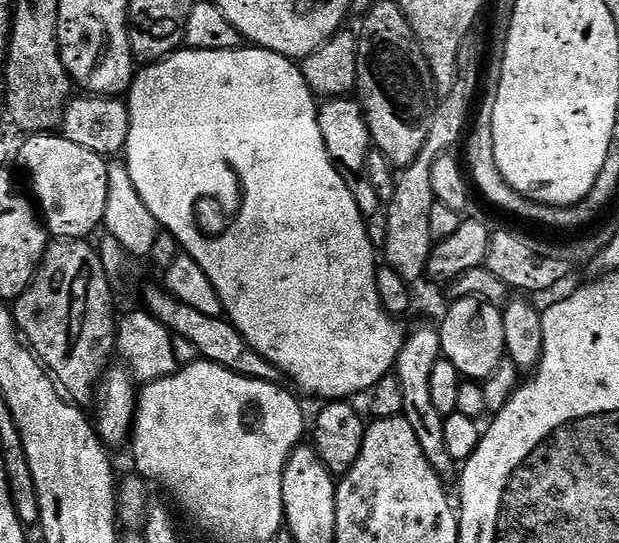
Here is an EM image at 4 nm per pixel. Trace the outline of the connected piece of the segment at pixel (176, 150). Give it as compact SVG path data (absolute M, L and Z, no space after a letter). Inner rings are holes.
M184 47L162 61L145 64L141 69L144 70L141 73L139 70L133 76L132 86L126 94L130 115L126 164L142 203L149 209L159 228L169 233L179 243L181 250L192 257L194 263L198 263L198 267L209 277L227 320L244 336L244 341L250 343L250 347L254 347L258 355L262 355L273 367L279 369L285 378L289 377L301 394L304 392L312 397L321 397L321 402L324 403L352 399L355 393L367 394L383 377L389 376L395 370L396 360L404 346L406 329L400 326L401 322L397 318L384 310L378 299L377 250L370 243L370 235L366 235L366 223L358 211L358 203L354 203L354 195L350 195L350 187L342 183L342 175L338 175L326 151L326 143L322 143L322 131L316 118L318 101L310 91L306 79L300 74L299 64L269 49L241 47L230 51L198 51ZM232 169L240 180L241 191L244 192L240 210L229 223L228 229L222 230L217 237L207 237L200 229L211 227L212 213L204 209L204 201L211 197L231 195Z

